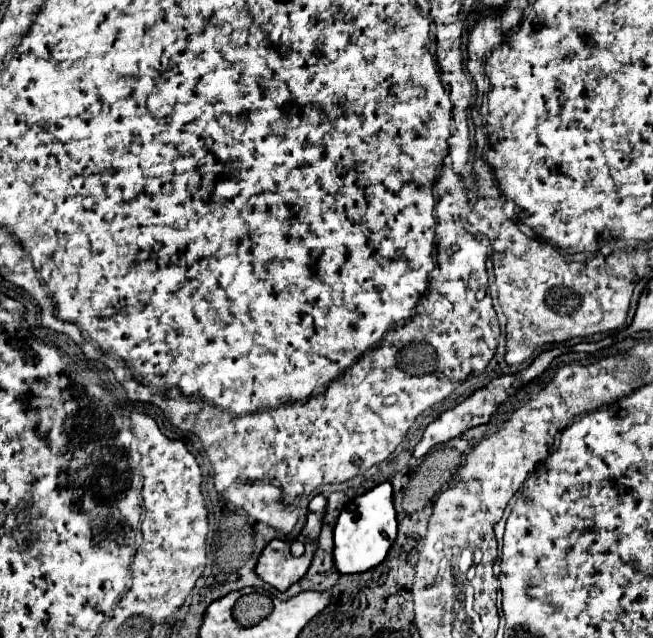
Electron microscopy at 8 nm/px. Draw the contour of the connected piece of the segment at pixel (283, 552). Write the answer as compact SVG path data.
M301 533L299 539L305 543L305 553L301 557L291 555L287 541L269 541L255 565L257 577L273 585L277 591L287 591L293 583L297 583L307 573L317 549L317 537L313 533Z

